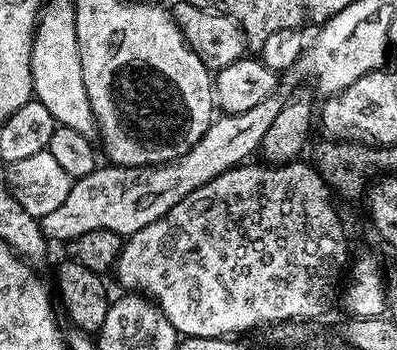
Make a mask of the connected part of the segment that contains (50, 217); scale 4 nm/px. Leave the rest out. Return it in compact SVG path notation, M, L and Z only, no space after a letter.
M277 97L265 99L255 109L247 109L247 113L235 113L234 115L218 114L213 120L213 124L199 137L199 141L190 149L186 155L179 157L173 163L160 163L157 167L118 167L116 165L98 165L94 171L87 173L87 177L76 180L73 187L67 193L67 201L63 201L55 209L51 209L41 216L39 222L41 231L46 240L65 239L72 241L83 233L91 233L91 229L107 229L111 233L122 237L128 237L138 231L144 232L152 223L159 221L187 193L207 185L215 177L227 173L232 167L240 167L246 161L258 154L261 150L261 142L267 129L271 126L271 121L280 113L282 100Z

